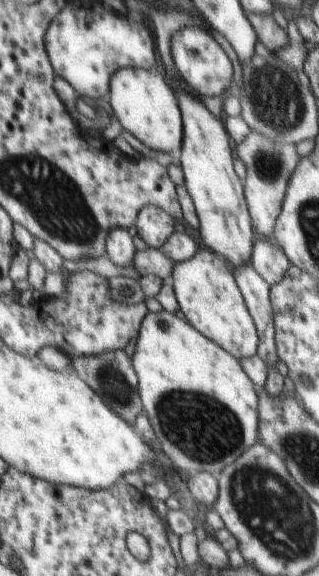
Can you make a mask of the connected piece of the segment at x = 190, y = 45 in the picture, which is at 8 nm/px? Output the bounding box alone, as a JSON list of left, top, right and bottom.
[172,26,234,97]

